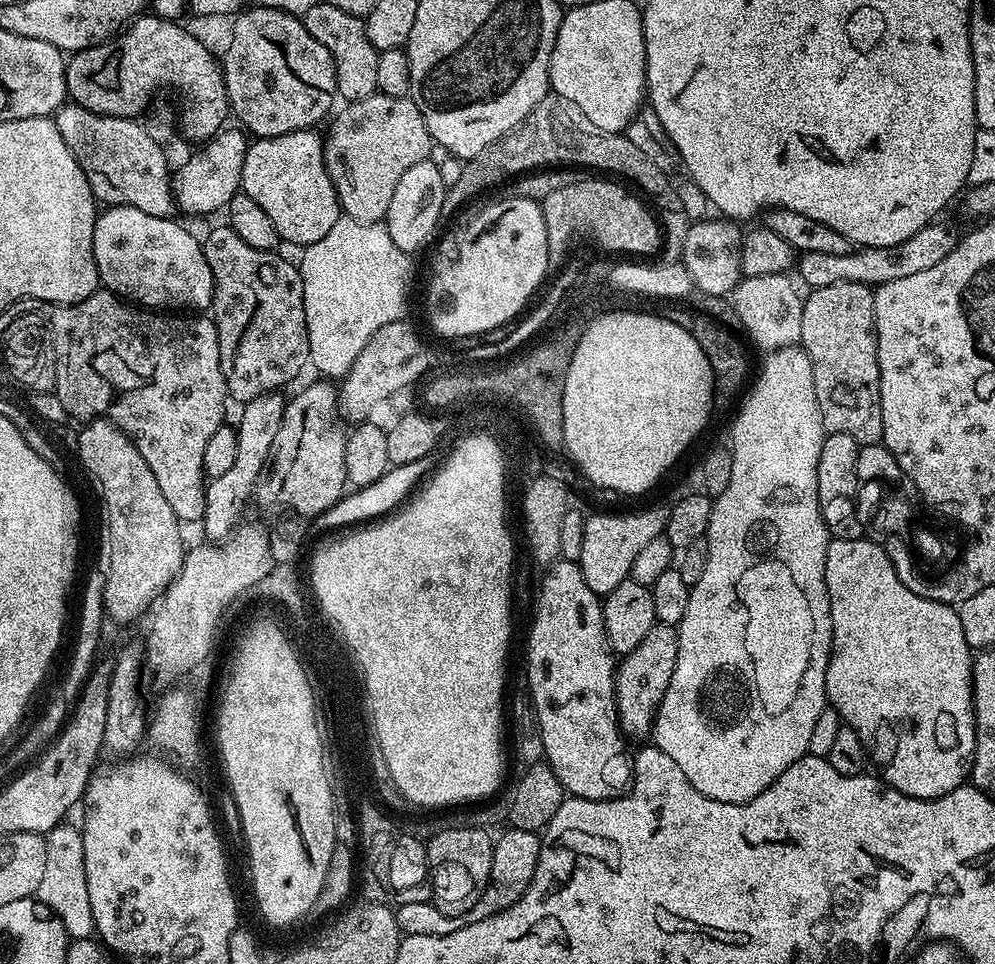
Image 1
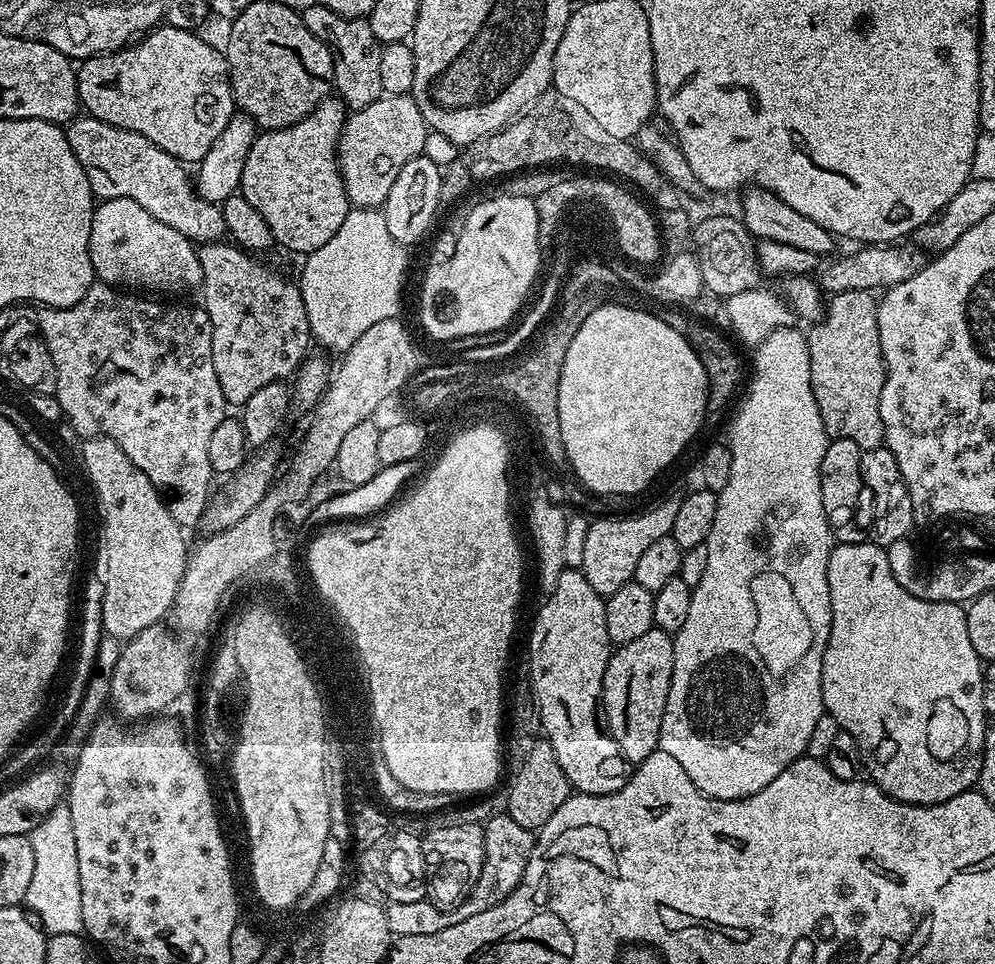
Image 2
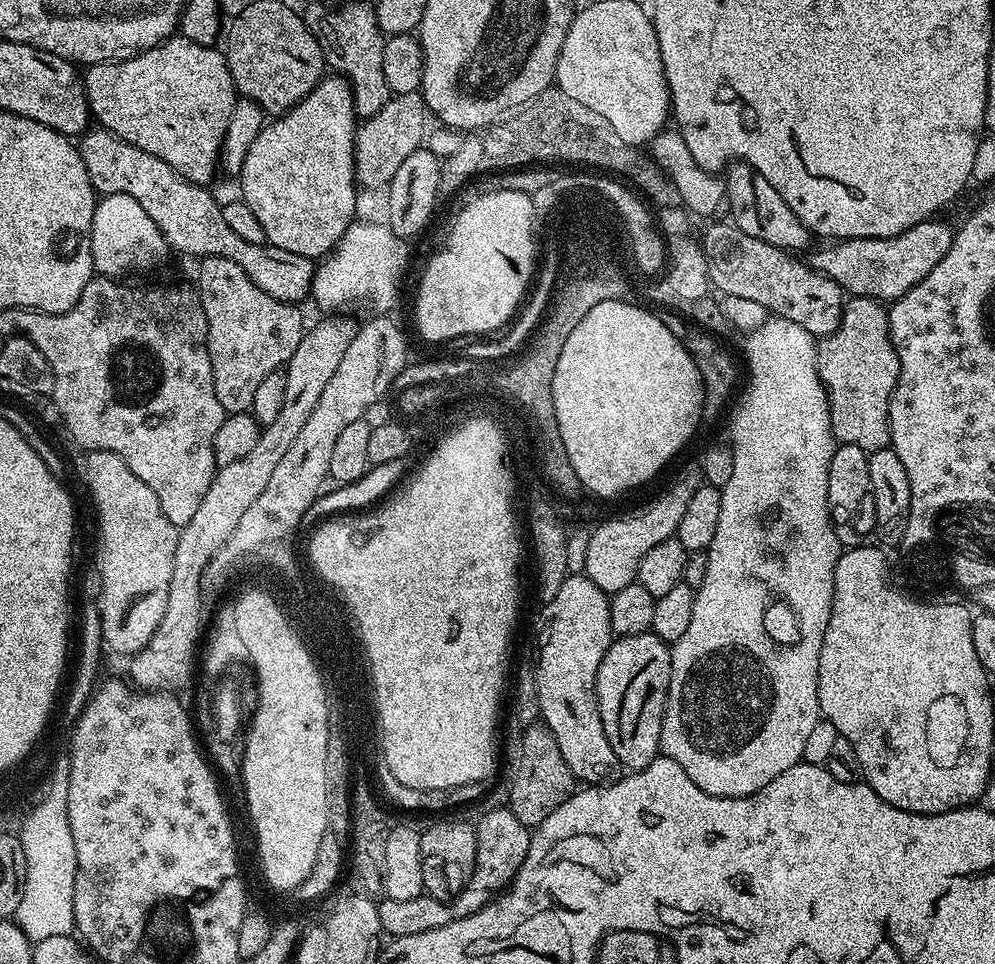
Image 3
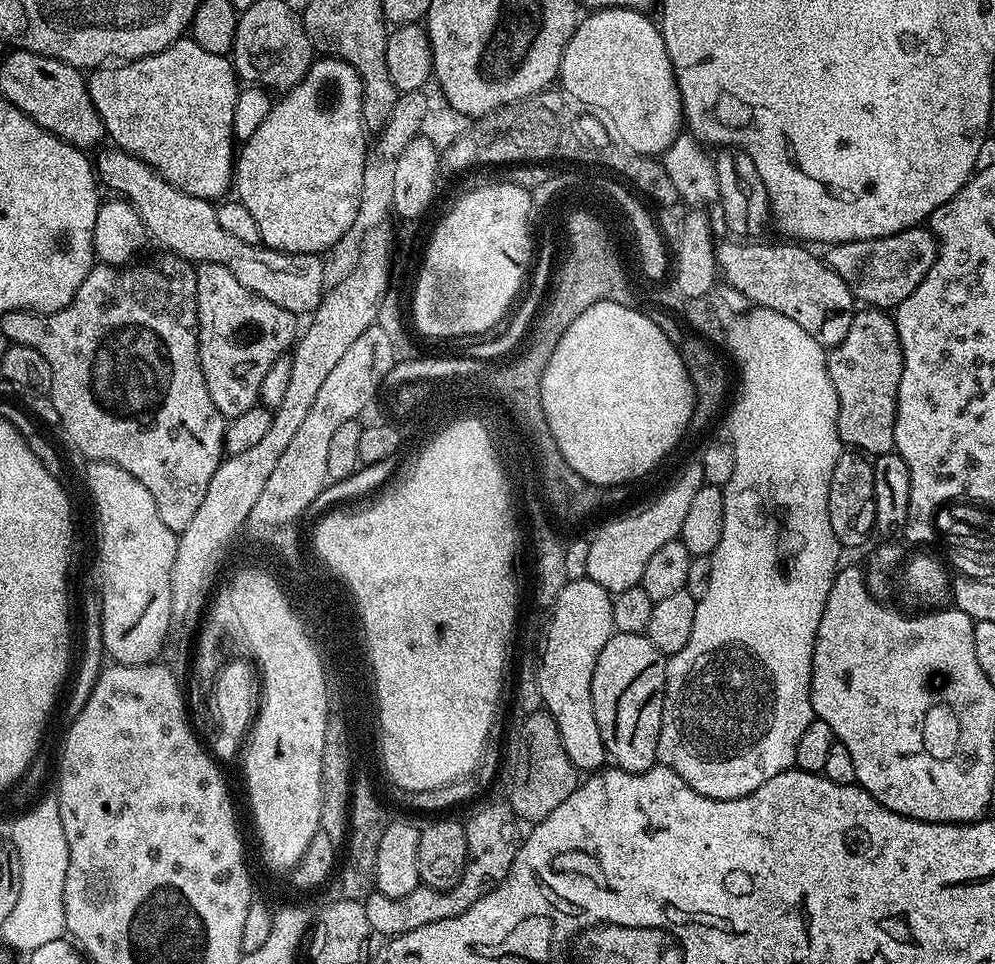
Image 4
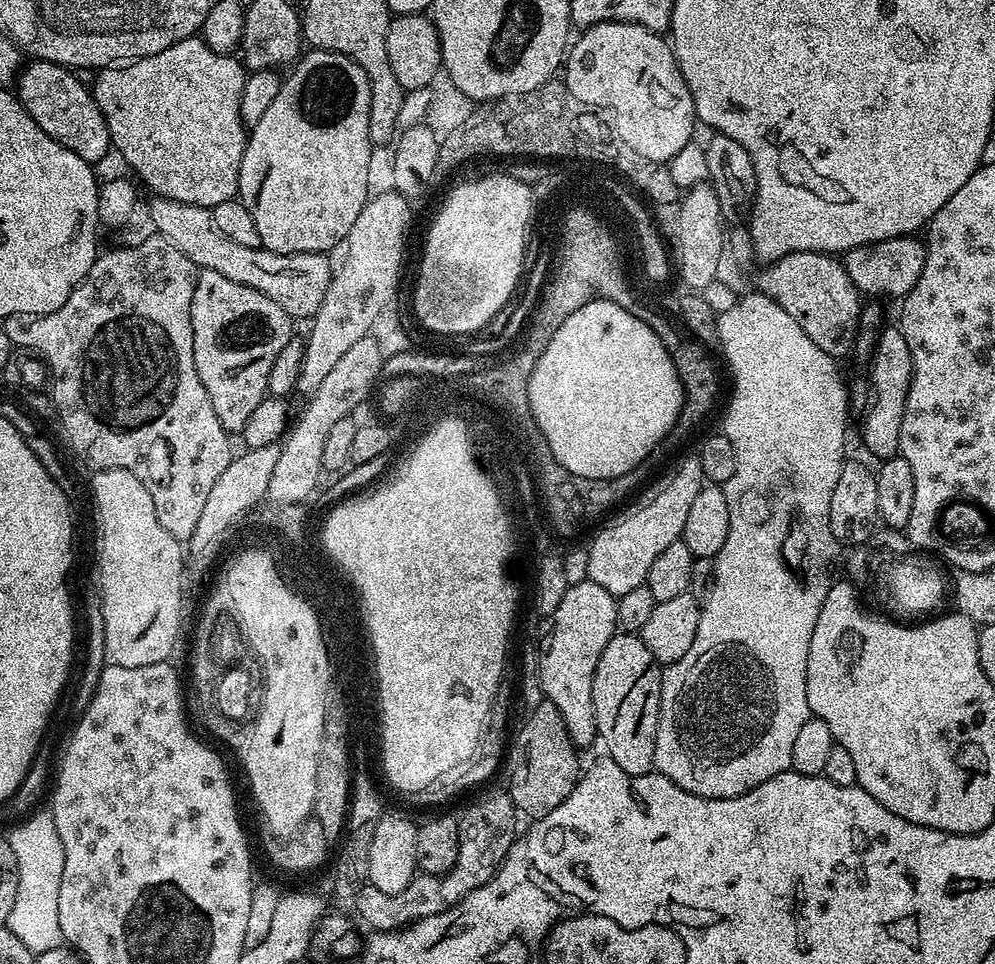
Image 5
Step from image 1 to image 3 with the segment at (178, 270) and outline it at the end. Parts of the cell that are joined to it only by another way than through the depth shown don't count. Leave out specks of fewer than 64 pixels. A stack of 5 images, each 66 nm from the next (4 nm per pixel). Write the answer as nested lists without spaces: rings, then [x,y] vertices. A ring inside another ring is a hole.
[[[130,194],[101,195],[97,199],[90,230],[90,250],[93,269],[109,278],[124,278],[127,272],[148,272],[170,255],[162,230],[154,226],[154,218],[150,218]]]

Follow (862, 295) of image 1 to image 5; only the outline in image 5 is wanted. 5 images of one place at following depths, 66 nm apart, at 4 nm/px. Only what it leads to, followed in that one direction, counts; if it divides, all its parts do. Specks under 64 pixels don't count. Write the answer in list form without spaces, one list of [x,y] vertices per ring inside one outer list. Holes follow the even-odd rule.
[[[885,327],[876,338],[876,351],[872,353],[870,361],[872,367],[872,384],[870,383],[870,403],[863,413],[864,416],[864,444],[877,456],[877,461],[883,462],[897,455],[900,450],[900,435],[902,434],[902,414],[906,410],[906,398],[912,381],[912,359],[910,346],[906,346],[906,338],[900,333],[899,327]]]

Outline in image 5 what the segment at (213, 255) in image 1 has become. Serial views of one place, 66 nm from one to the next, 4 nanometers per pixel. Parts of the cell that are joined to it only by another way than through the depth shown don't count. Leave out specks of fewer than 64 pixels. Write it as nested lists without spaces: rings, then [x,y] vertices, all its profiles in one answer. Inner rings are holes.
[[[203,270],[196,277],[194,298],[190,302],[190,322],[194,330],[194,366],[198,370],[198,378],[202,378],[202,386],[206,386],[206,394],[210,394],[210,406],[214,406],[214,414],[218,414],[218,422],[222,422],[222,426],[229,434],[243,433],[246,418],[250,418],[250,414],[254,414],[254,410],[269,395],[270,366],[274,366],[274,358],[278,358],[282,346],[286,346],[286,342],[293,339],[293,317],[288,316],[286,310],[282,310],[282,306],[278,306],[278,302],[270,302],[270,298],[266,298],[266,294],[262,294],[258,290],[250,290],[250,286],[230,282],[230,278],[222,278],[222,274],[216,273],[215,270]]]

